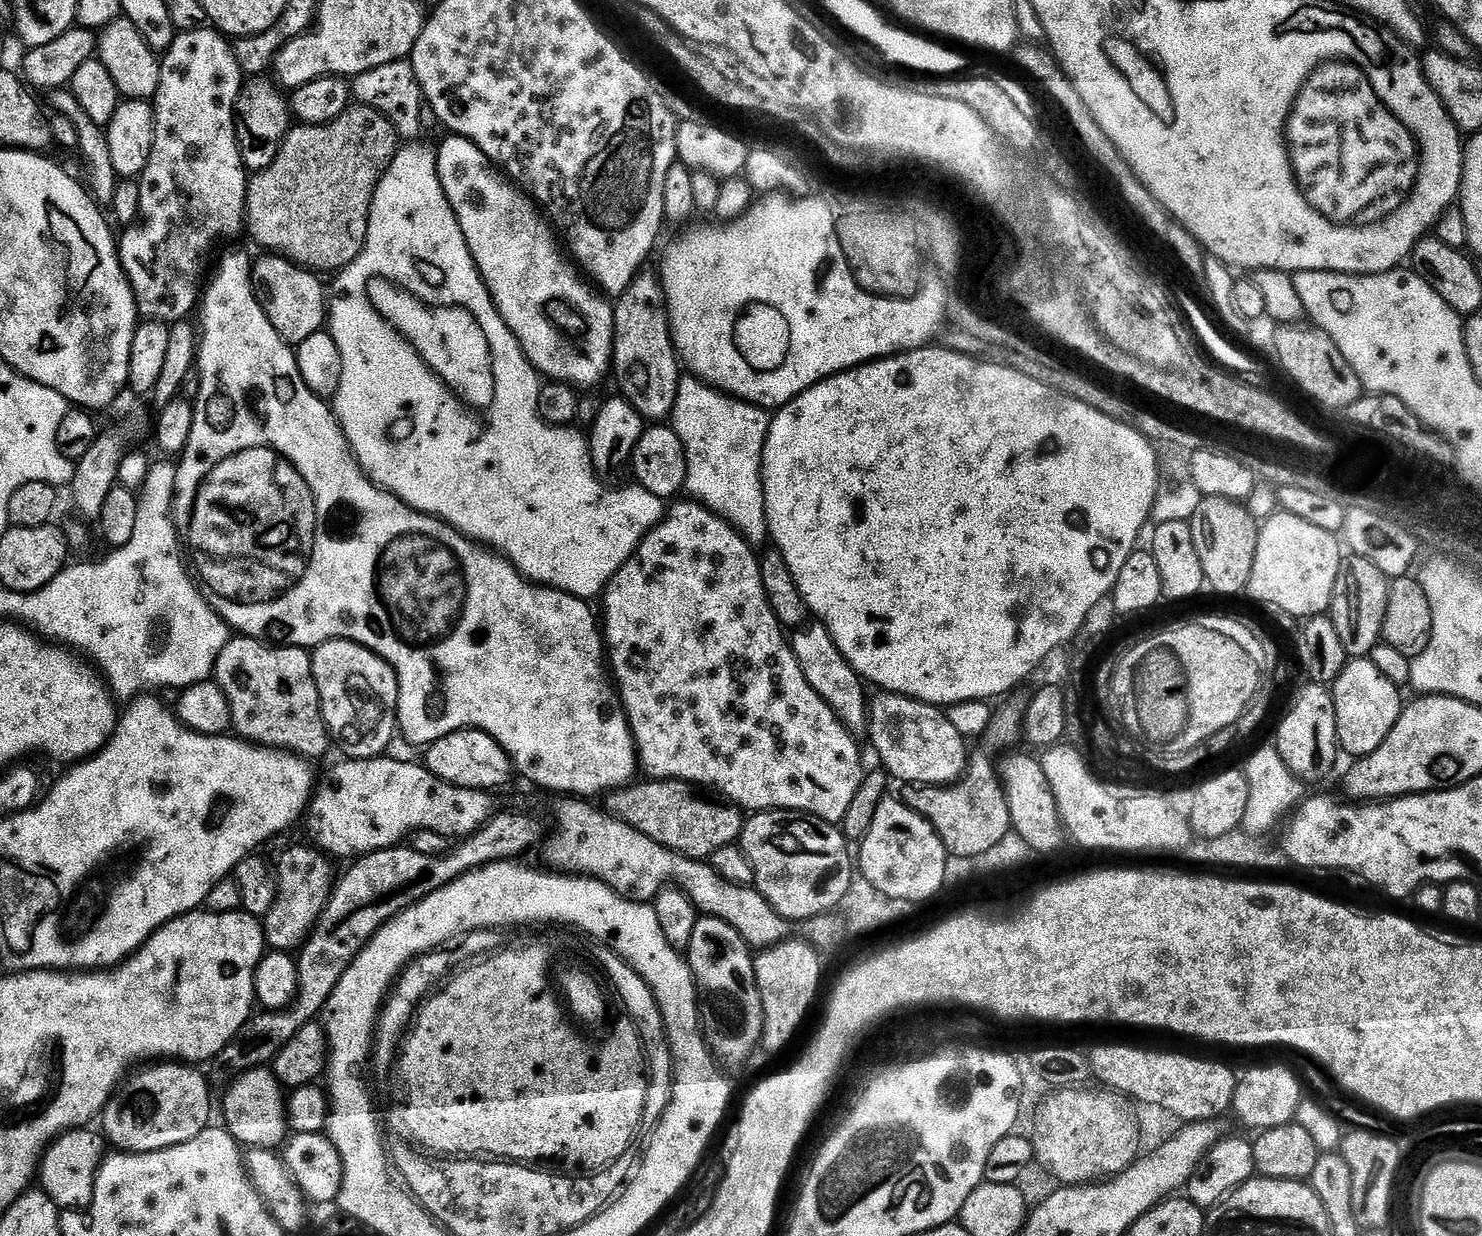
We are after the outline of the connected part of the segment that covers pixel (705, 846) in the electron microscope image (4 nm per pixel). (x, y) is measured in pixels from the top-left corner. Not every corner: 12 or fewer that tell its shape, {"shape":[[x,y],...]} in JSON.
{"shape":[[633,783],[603,811],[688,860],[739,841],[738,808]]}

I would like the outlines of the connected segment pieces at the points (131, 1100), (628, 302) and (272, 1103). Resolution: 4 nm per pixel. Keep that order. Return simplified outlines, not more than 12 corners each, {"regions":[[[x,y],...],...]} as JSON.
{"regions":[[[199,1067],[133,1071],[104,1107],[113,1149],[157,1152],[213,1123]],[[657,273],[614,304],[614,374],[664,422],[682,373]],[[256,1066],[224,1096],[237,1144],[276,1150],[289,1135],[275,1071]]]}

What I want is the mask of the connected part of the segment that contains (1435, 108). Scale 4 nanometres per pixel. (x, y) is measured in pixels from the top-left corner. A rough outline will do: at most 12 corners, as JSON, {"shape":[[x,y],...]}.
{"shape":[[1435,87],[1398,112],[1426,148],[1418,202],[1406,220],[1417,245],[1457,203],[1465,141]]}

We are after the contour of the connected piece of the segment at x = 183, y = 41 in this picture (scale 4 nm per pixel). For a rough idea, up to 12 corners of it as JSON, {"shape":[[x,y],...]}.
{"shape":[[215,27],[163,53],[137,313],[193,315],[203,260],[246,228],[242,73]]}

